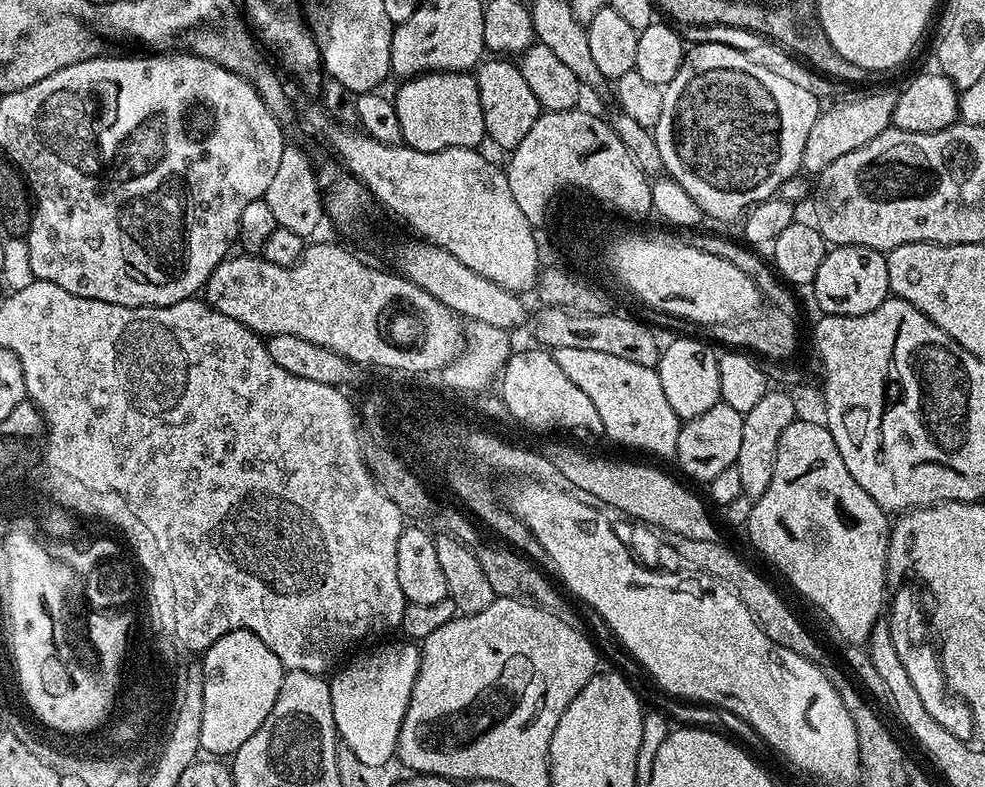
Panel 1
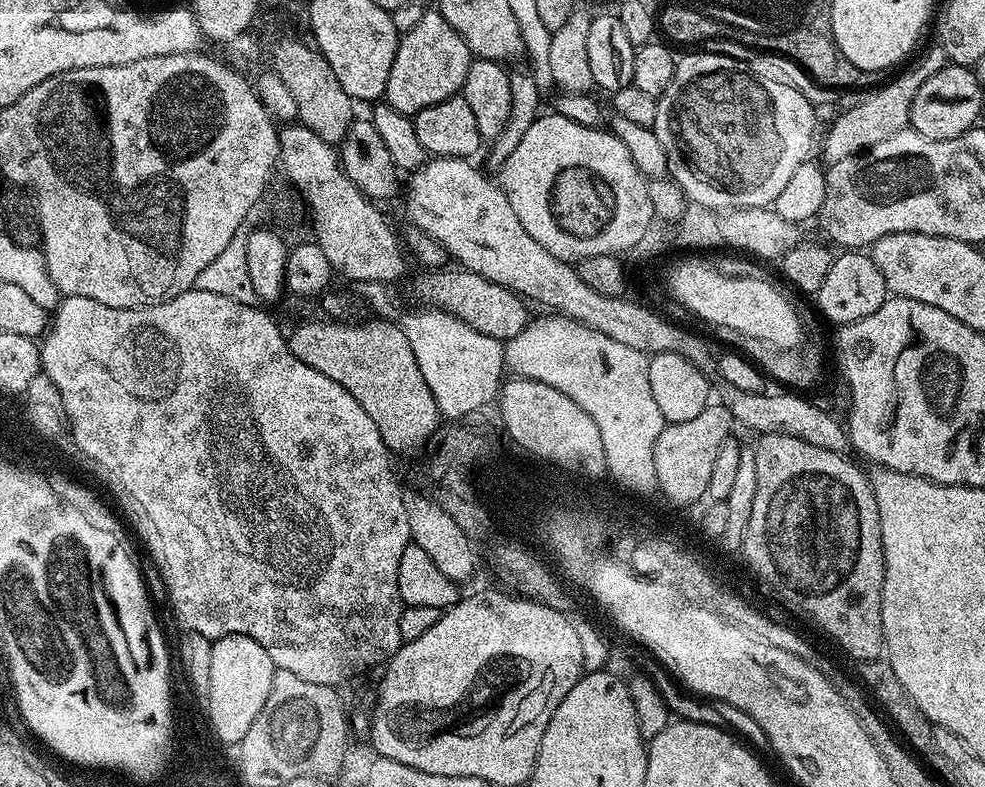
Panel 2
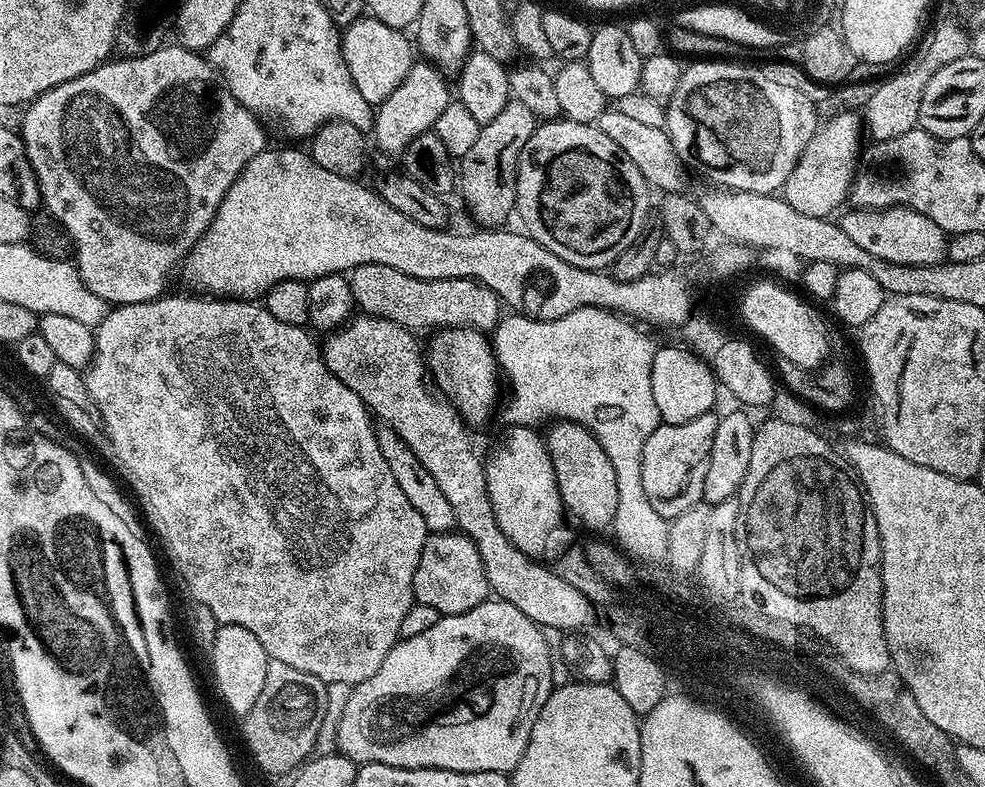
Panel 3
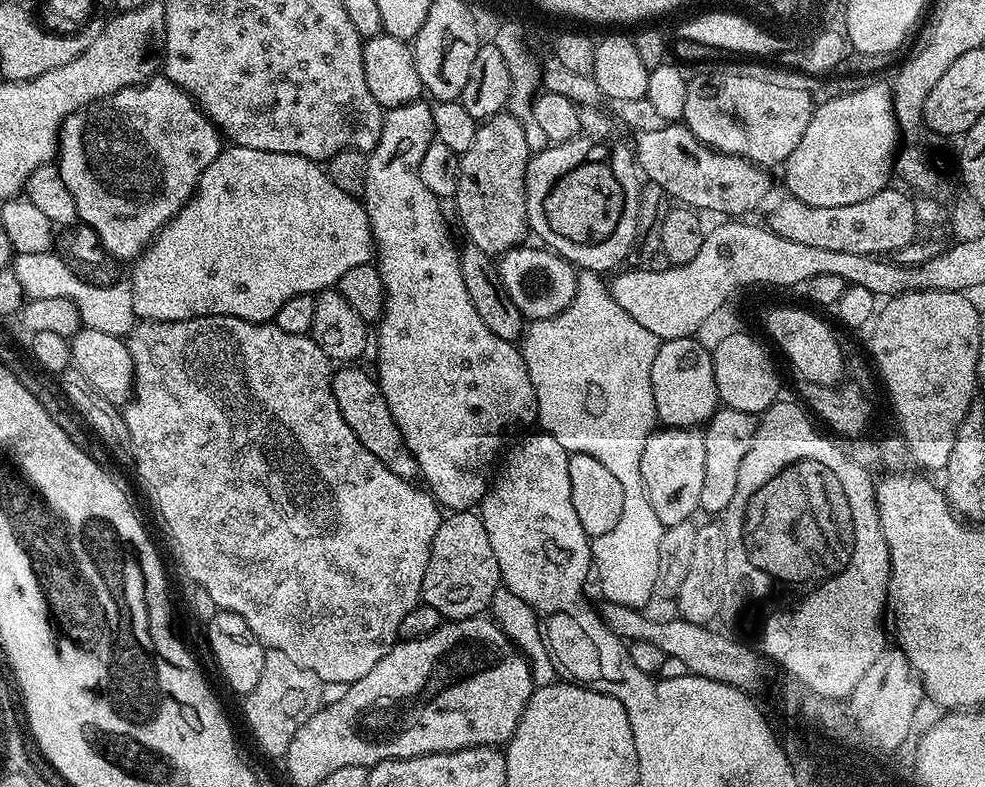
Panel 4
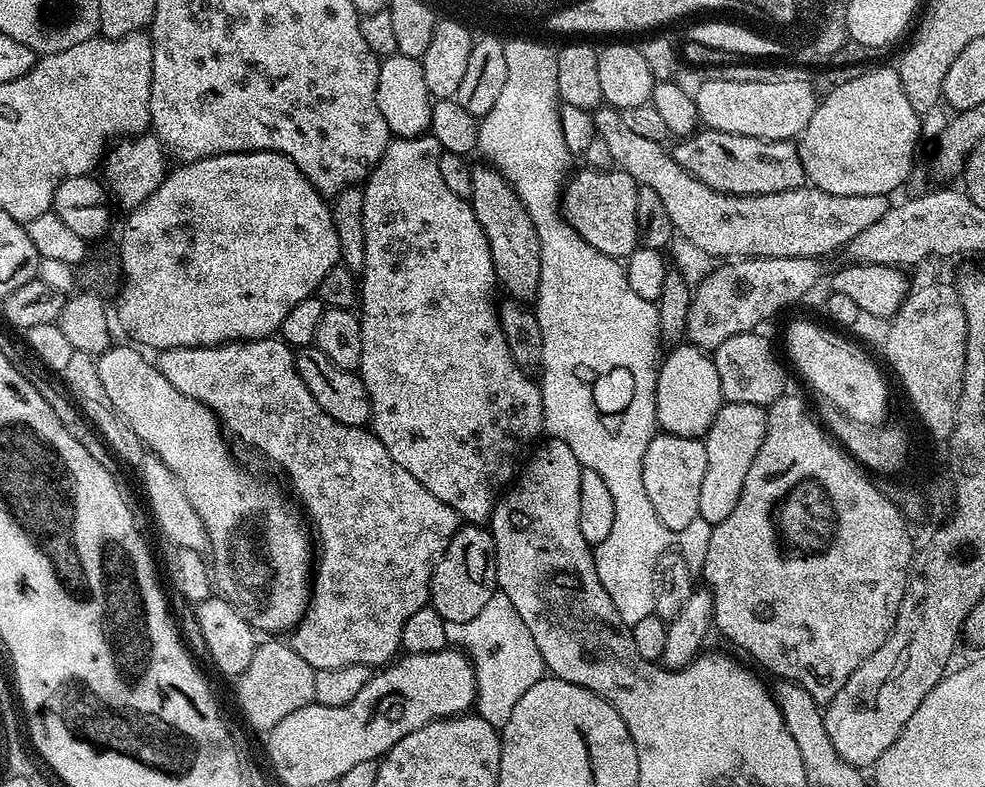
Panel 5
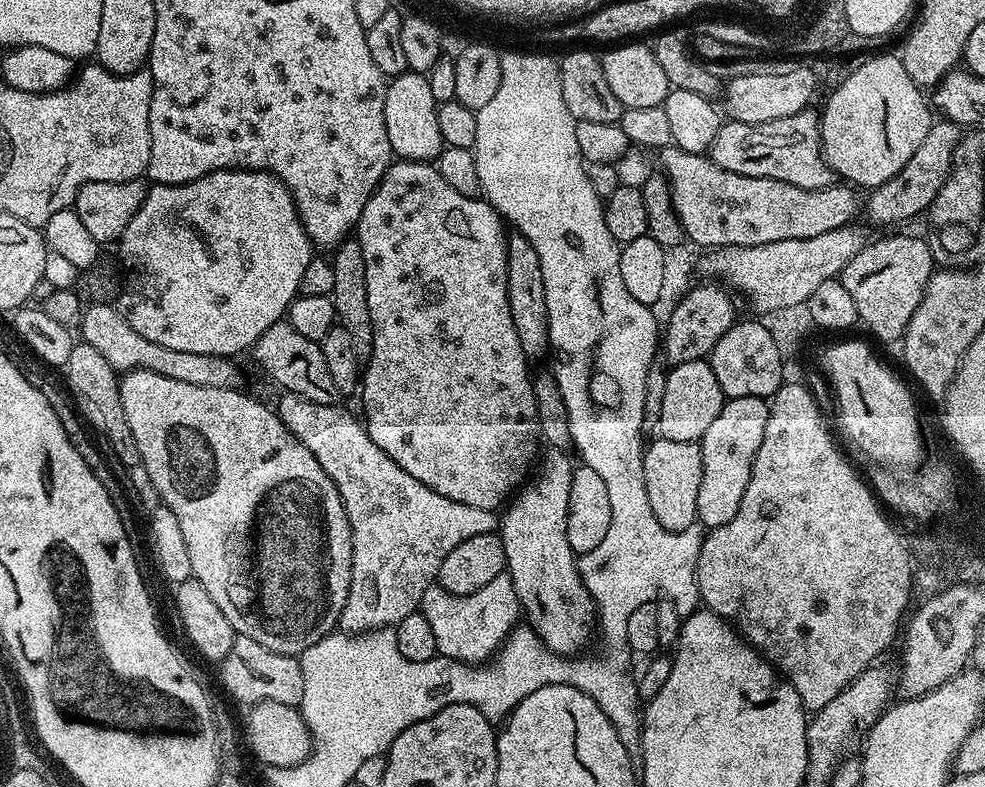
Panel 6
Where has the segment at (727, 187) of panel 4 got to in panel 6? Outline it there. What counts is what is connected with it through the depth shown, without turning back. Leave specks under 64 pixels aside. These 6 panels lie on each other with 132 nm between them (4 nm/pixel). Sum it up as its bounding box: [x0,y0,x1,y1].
[710,107,834,190]

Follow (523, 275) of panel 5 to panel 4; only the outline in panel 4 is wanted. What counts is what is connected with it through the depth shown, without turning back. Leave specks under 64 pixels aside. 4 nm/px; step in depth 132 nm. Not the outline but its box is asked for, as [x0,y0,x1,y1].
[454,111,530,258]

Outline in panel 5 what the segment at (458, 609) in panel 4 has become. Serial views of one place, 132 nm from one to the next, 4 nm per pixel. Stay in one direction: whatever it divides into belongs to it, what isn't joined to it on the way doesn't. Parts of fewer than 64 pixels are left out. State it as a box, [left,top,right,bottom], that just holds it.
[430,523,496,624]

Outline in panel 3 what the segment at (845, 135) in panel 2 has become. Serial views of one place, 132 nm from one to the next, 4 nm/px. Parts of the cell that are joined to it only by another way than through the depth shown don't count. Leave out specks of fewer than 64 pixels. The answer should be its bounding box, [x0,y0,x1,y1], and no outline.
[862,19,969,141]

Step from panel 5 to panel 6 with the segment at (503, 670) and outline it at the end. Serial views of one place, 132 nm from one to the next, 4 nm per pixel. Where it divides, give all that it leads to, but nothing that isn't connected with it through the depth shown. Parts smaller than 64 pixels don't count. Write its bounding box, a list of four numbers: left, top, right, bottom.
[419,571,522,666]

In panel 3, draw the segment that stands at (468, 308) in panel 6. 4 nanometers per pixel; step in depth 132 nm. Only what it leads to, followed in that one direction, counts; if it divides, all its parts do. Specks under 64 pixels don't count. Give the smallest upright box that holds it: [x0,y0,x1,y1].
[374,62,502,425]

